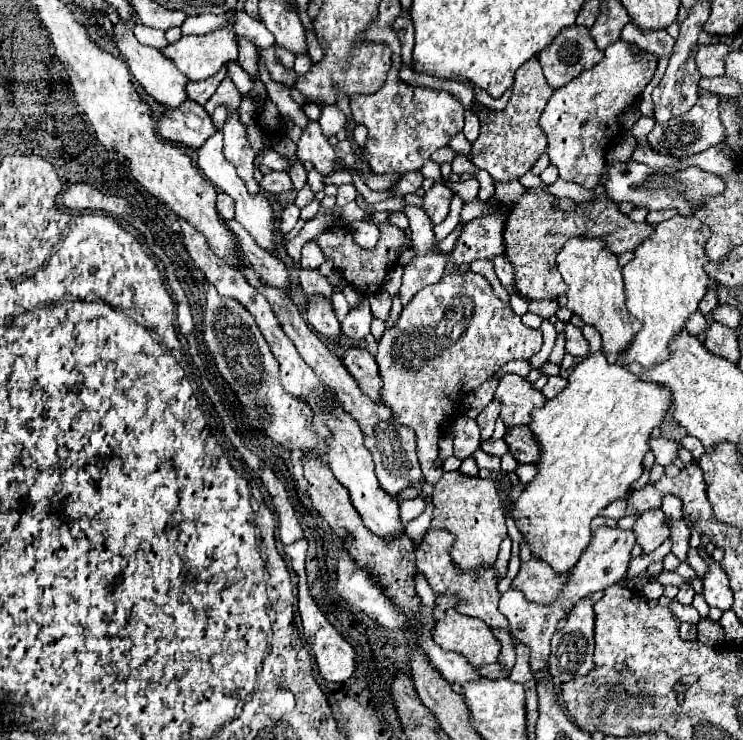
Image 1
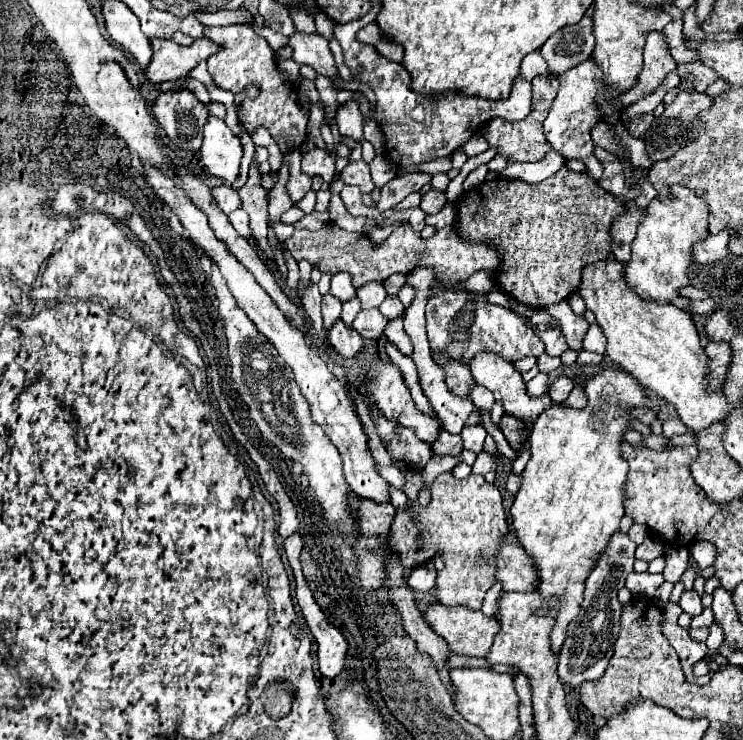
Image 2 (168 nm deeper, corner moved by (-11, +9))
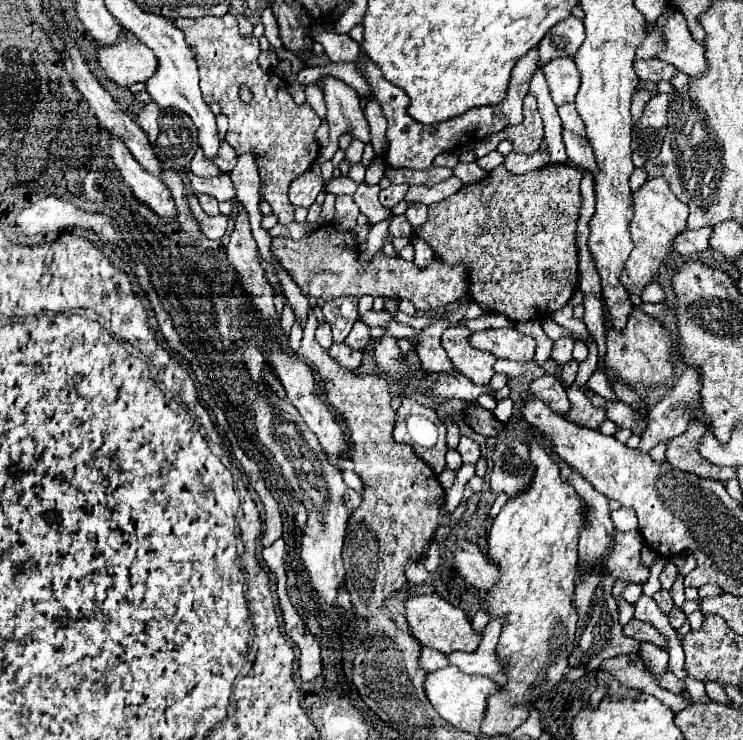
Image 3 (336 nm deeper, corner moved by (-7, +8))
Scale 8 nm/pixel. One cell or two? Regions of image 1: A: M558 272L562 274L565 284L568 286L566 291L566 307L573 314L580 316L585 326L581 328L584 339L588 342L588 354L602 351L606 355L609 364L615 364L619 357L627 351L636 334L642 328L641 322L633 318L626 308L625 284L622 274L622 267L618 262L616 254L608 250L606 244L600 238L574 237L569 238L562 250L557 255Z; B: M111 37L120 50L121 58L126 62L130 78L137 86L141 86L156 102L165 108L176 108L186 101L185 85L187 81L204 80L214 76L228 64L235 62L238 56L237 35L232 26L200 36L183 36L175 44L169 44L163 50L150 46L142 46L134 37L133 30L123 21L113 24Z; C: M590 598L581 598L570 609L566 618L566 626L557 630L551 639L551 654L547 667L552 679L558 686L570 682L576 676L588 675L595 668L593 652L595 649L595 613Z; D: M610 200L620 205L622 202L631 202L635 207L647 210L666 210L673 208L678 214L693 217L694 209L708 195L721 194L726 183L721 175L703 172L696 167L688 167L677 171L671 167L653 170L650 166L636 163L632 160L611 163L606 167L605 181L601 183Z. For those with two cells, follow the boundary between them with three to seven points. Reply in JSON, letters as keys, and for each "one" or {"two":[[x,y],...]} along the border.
{"A":{"two":[[585,324],[591,325],[599,334],[601,350]]},"B":{"two":[[161,51],[175,65],[187,80]]},"C":"one","D":"one"}

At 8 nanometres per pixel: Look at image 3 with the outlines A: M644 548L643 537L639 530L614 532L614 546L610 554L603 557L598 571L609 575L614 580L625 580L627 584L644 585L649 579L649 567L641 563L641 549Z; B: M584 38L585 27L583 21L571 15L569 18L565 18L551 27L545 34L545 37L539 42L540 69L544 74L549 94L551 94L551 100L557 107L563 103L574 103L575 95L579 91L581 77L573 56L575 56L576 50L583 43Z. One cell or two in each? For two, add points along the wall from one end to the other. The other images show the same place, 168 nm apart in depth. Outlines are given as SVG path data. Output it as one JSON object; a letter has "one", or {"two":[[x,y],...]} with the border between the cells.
{"A":"one","B":{"two":[[572,57],[569,55],[557,56],[541,64]]}}

